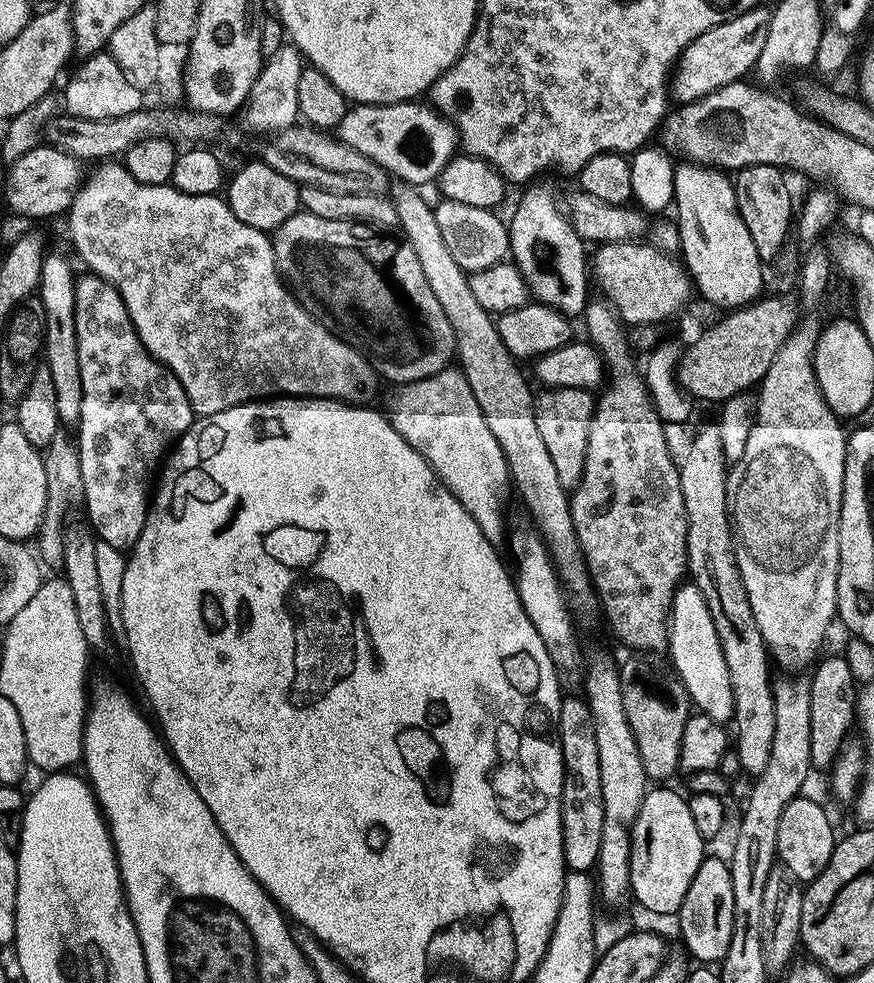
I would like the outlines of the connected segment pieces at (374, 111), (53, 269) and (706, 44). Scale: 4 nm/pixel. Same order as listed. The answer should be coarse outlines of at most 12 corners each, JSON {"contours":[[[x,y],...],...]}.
{"contours":[[[427,103],[356,104],[335,135],[391,177],[433,183],[457,155]],[[45,255],[43,363],[61,425],[79,425],[82,370],[76,282],[64,256]],[[771,11],[706,30],[679,56],[670,92],[701,100],[755,69]]]}

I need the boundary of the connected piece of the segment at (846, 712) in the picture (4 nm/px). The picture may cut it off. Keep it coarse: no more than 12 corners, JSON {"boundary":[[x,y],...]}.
{"boundary":[[842,654],[810,673],[810,758],[831,769],[857,719]]}

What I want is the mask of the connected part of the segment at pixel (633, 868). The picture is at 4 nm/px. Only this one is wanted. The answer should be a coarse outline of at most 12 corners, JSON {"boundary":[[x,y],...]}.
{"boundary":[[644,793],[632,828],[631,895],[679,913],[706,842],[687,799]]}

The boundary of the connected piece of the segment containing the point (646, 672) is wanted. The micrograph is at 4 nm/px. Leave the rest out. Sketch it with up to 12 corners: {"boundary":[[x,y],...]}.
{"boundary":[[667,663],[619,665],[622,706],[649,781],[680,767],[690,715]]}

